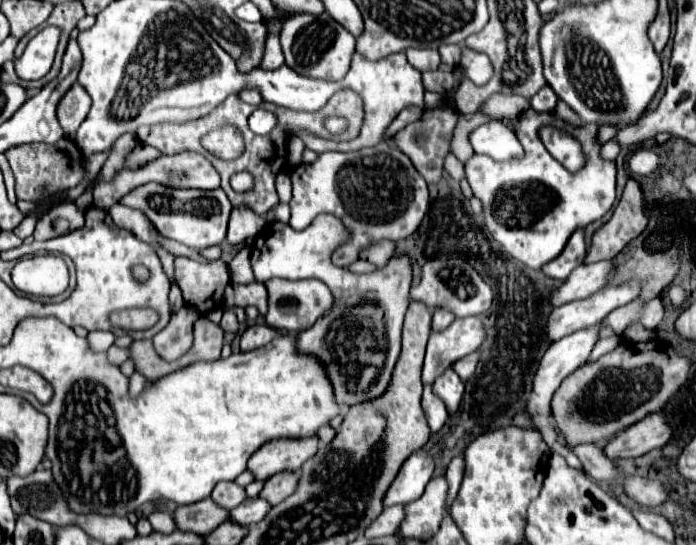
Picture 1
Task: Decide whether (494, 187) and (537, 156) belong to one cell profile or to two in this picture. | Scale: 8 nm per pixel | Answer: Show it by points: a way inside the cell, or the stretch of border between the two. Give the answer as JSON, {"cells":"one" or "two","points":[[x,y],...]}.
{"cells":"one","points":[[513,173]]}

